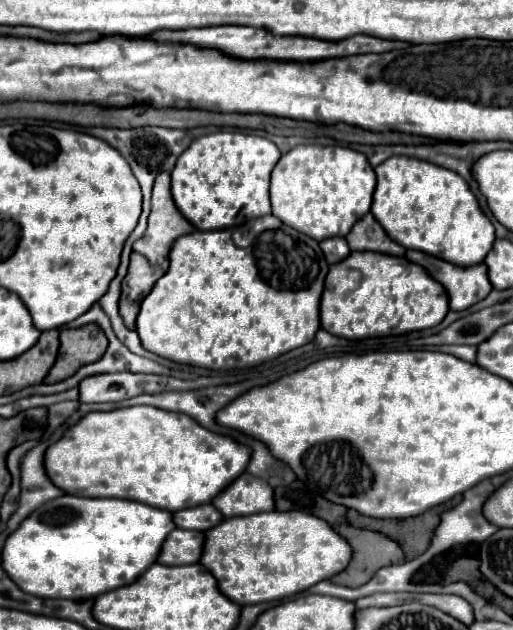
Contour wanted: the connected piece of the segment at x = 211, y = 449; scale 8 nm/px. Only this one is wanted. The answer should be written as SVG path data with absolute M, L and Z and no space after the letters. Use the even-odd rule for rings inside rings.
M138 405L108 413L88 413L74 427L70 427L58 443L48 447L44 467L48 477L70 495L122 497L172 513L184 507L212 503L220 491L246 471L248 459L248 445L242 445L228 435L208 431L188 415Z

